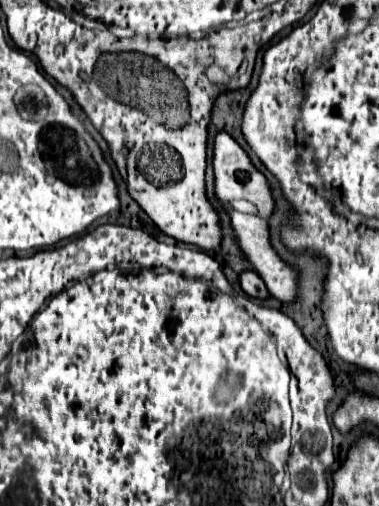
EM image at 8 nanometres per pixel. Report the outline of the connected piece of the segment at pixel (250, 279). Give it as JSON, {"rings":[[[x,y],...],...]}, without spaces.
{"rings":[[[242,271],[240,273],[240,287],[250,295],[250,297],[260,297],[266,299],[268,291],[264,281],[254,273],[254,271]]]}

